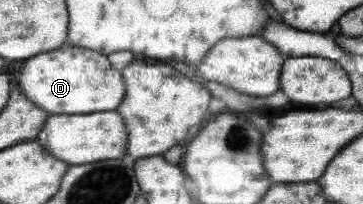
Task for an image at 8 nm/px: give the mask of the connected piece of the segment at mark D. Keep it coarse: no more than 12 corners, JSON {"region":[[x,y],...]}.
{"region":[[67,45],[27,59],[19,87],[53,115],[117,111],[125,77]]}

